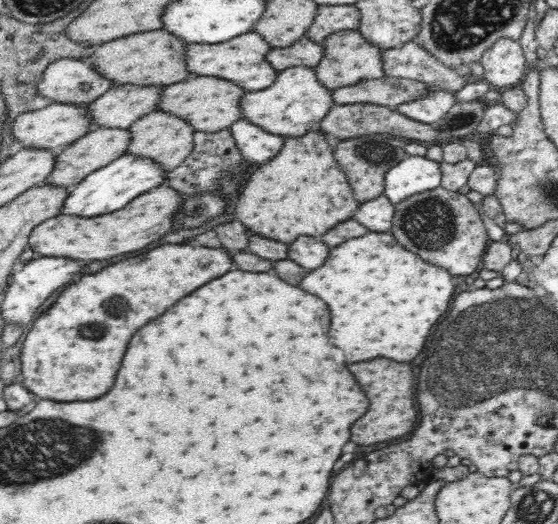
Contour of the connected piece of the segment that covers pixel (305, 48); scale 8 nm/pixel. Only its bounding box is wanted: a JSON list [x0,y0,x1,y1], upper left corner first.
[266,37,325,71]

